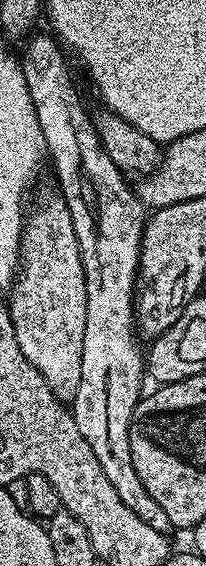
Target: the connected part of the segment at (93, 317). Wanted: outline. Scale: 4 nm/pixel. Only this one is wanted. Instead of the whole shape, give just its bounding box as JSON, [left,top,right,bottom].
[18,34,173,533]

